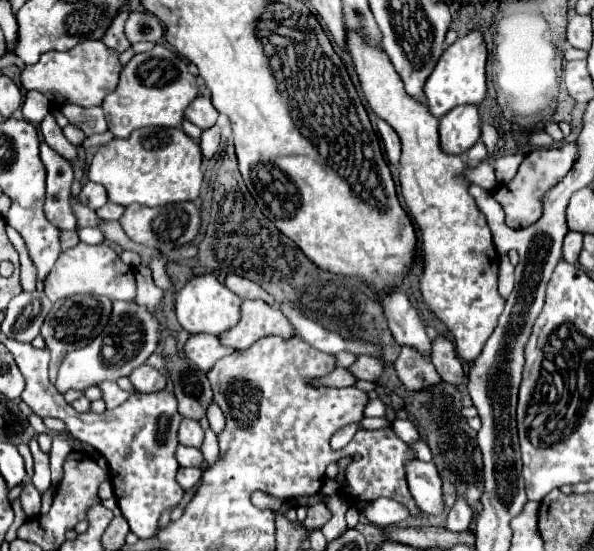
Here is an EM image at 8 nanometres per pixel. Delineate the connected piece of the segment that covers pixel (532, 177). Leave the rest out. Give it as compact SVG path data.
M566 142L560 144L560 148L538 148L526 154L526 158L518 168L518 174L508 184L502 184L494 190L494 200L498 200L498 204L502 204L506 212L506 224L510 228L526 228L528 224L538 222L538 218L542 216L544 194L566 176L574 160L576 160L576 144Z

